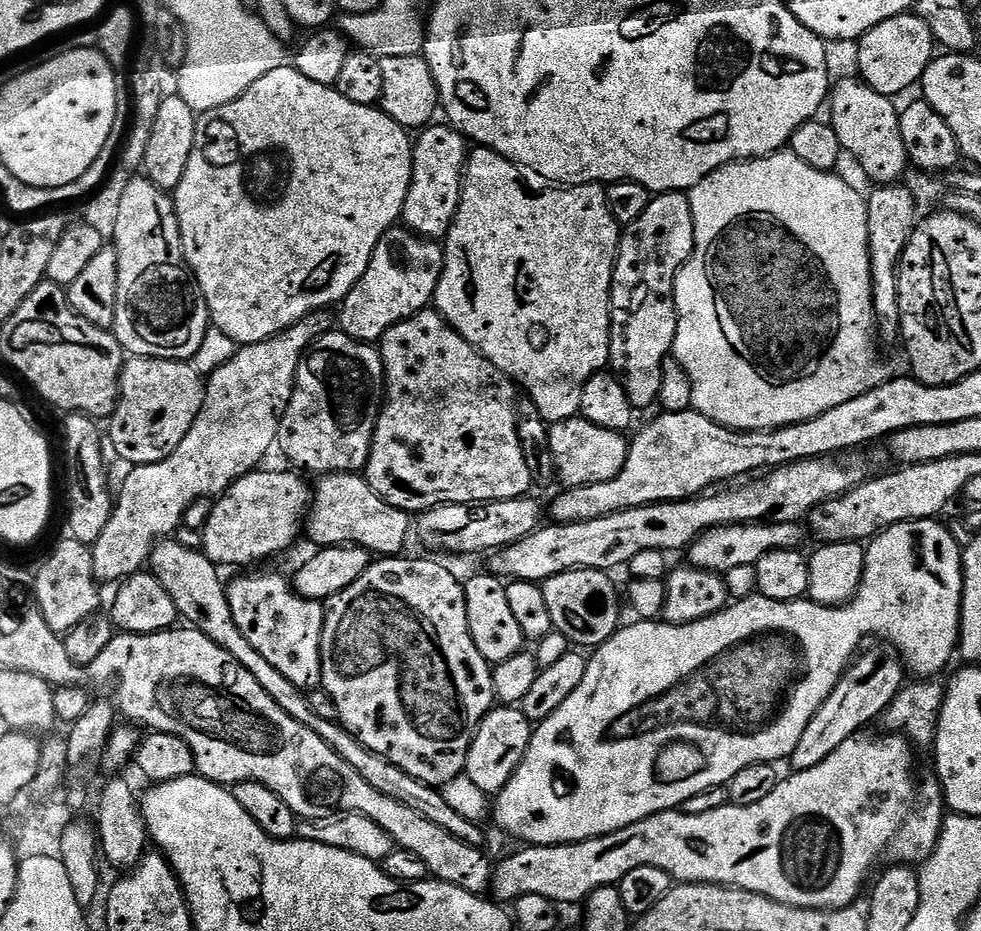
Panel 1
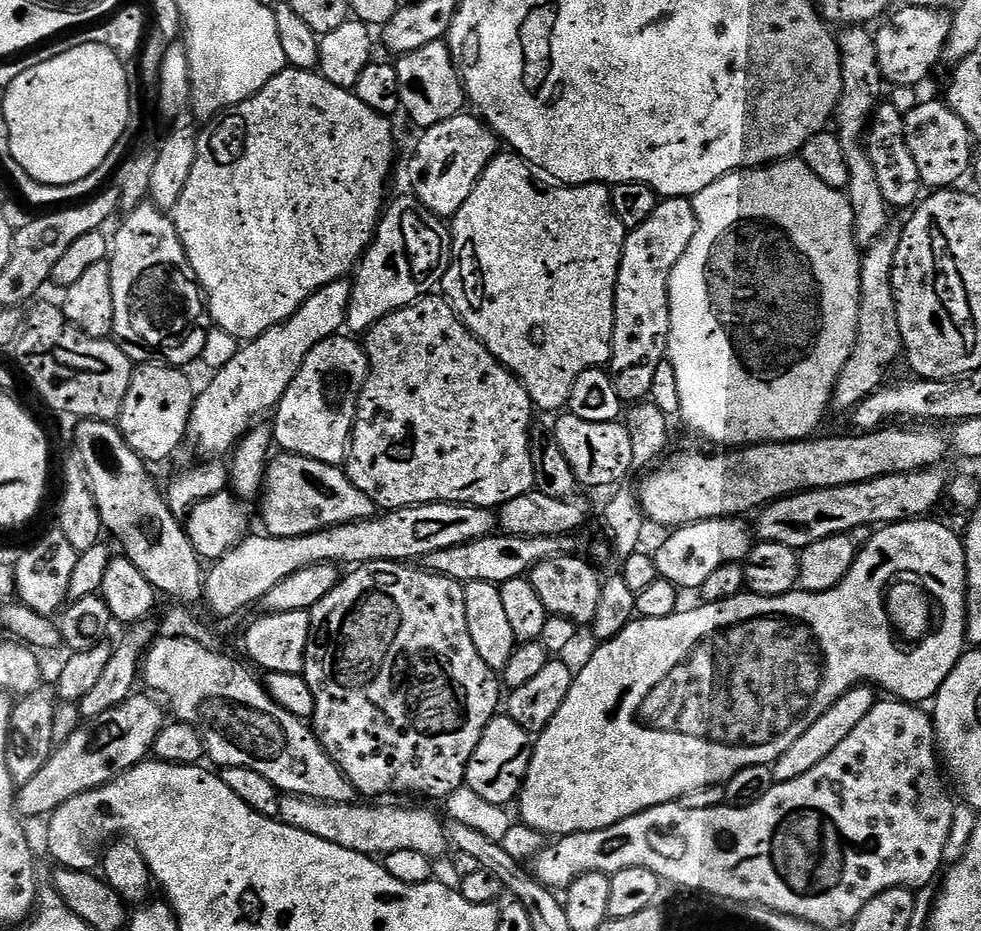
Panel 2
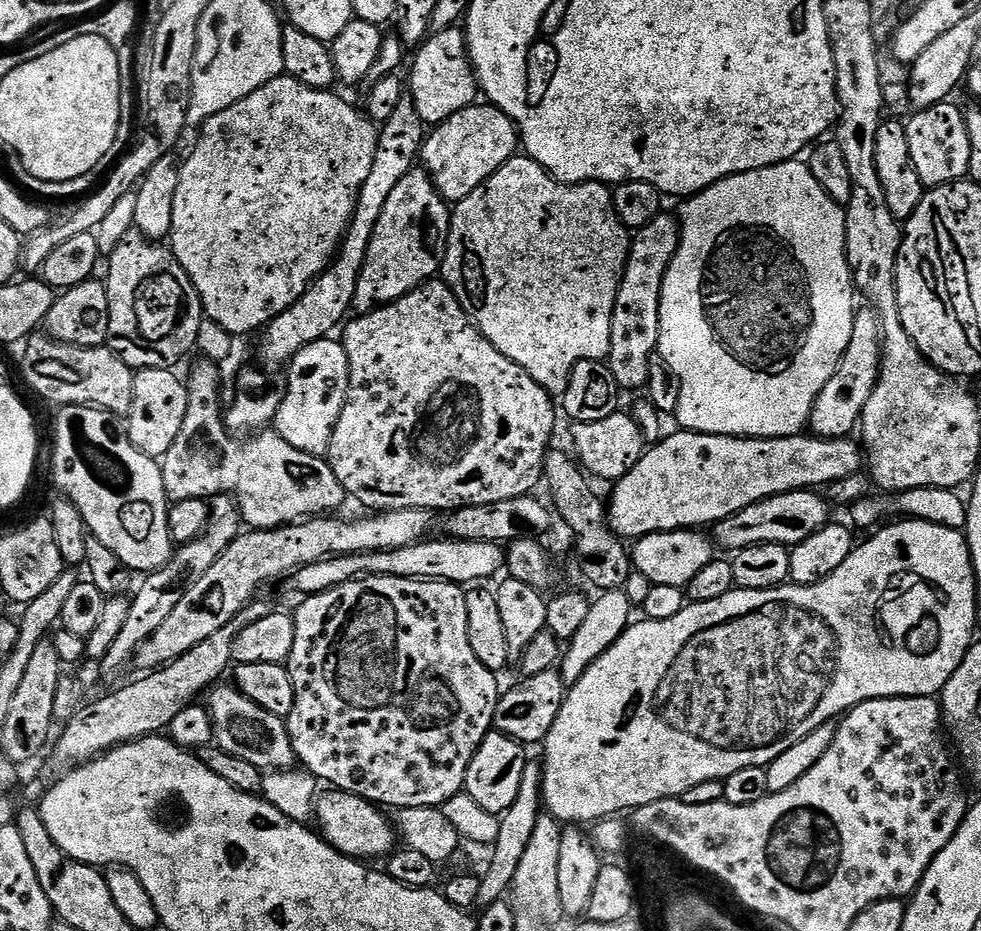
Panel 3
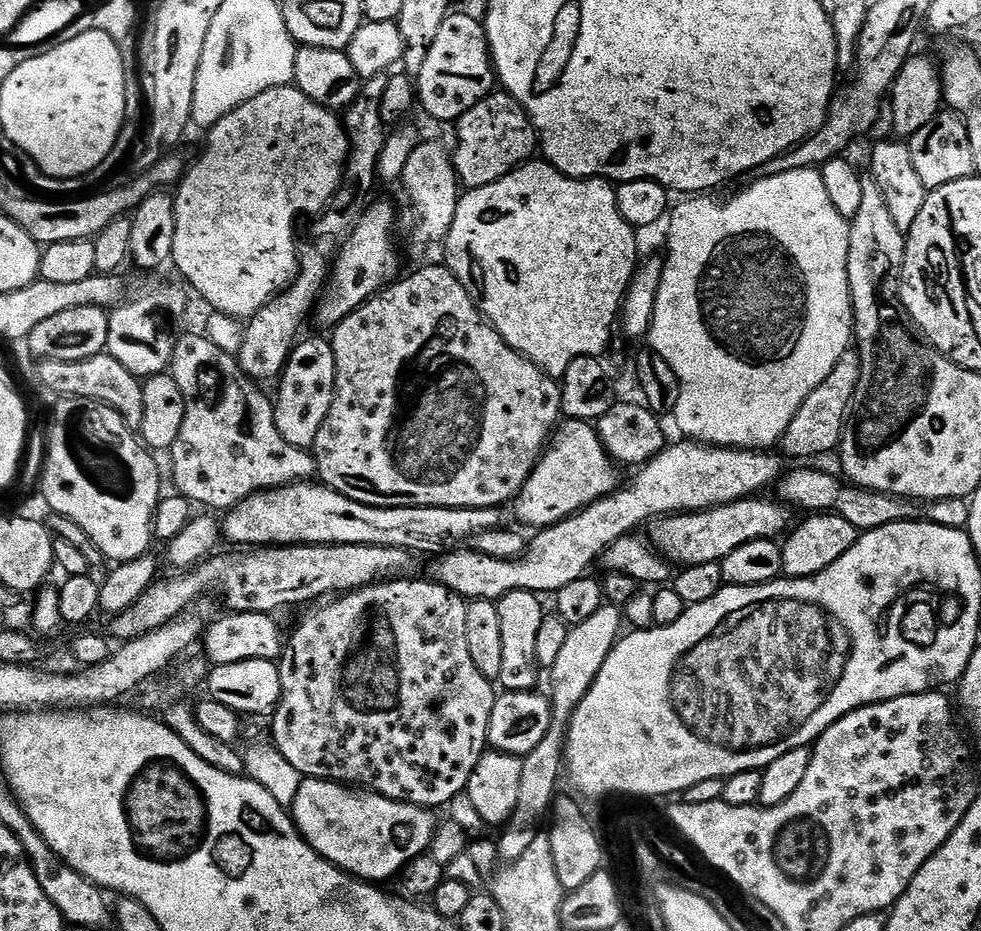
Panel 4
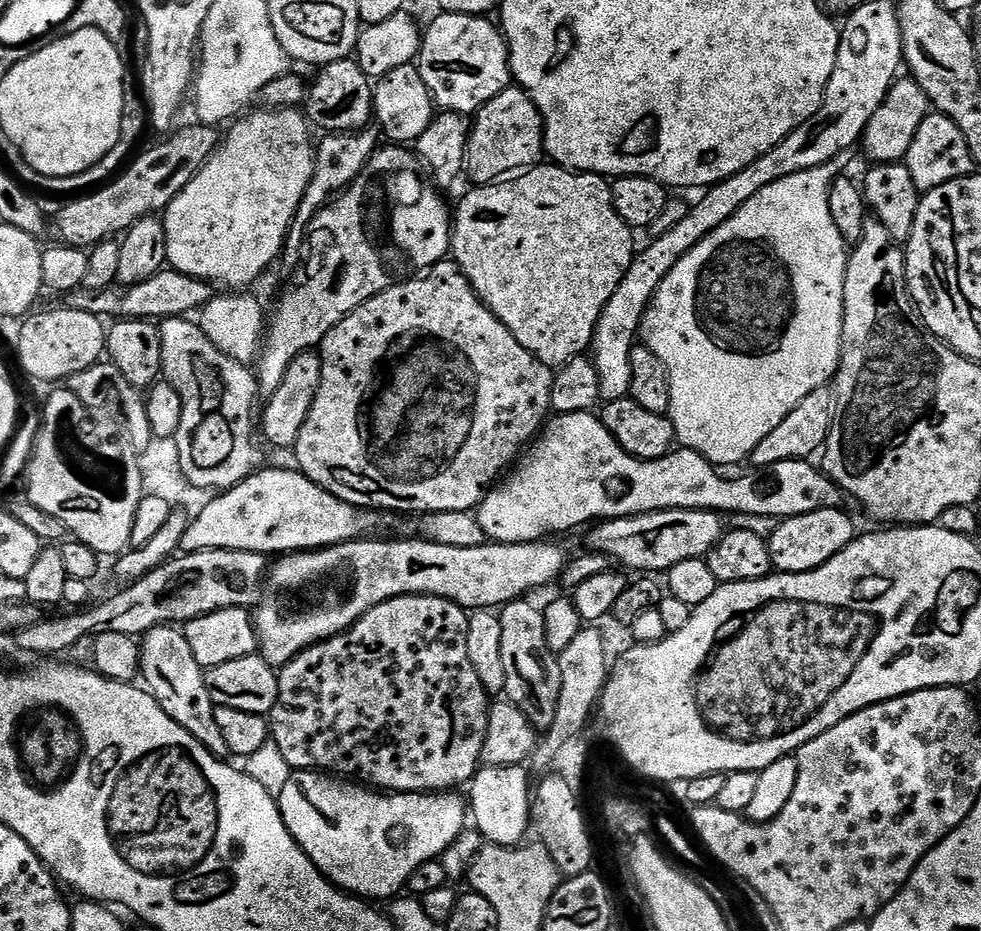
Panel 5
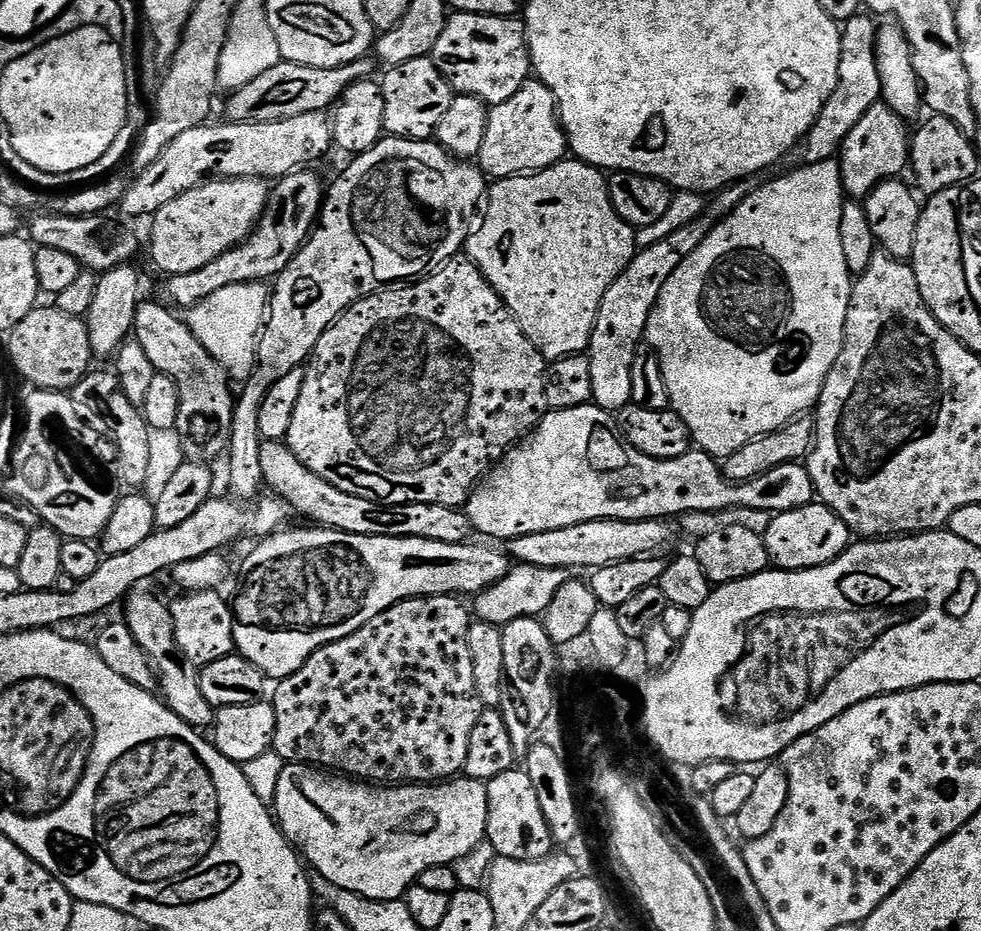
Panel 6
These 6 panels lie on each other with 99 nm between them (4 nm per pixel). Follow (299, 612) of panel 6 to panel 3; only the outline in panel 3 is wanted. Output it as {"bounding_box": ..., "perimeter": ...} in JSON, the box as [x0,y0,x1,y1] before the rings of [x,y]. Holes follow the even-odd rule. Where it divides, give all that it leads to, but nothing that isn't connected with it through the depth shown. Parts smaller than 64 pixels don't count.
{"bounding_box":[607,430,866,538],"perimeter":[[[676,430],[673,436],[665,438],[661,444],[656,444],[647,449],[644,457],[639,460],[634,466],[634,470],[630,470],[630,474],[626,474],[621,480],[615,481],[612,492],[612,504],[607,505],[608,523],[621,538],[639,538],[646,534],[654,534],[655,532],[677,532],[679,528],[689,530],[700,530],[708,524],[715,526],[718,521],[730,518],[734,514],[738,514],[738,510],[746,510],[746,506],[754,506],[754,502],[762,502],[771,496],[778,494],[786,494],[787,492],[803,492],[805,490],[820,490],[823,489],[823,484],[836,484],[839,480],[848,480],[855,474],[859,468],[865,463],[866,456],[862,451],[859,443],[855,444],[855,439],[845,438],[842,440],[827,440],[821,436],[811,434],[801,434],[798,436],[783,436],[782,438],[766,438],[760,439],[759,436],[719,436],[718,434],[706,434],[705,432],[689,432],[687,430]]]}

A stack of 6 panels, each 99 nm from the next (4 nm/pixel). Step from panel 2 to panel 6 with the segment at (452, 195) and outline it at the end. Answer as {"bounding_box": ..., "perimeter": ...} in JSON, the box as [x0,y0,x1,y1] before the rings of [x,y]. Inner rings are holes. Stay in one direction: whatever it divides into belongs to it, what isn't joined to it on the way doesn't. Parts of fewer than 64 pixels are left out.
{"bounding_box":[478,78,569,181],"perimeter":[[[530,78],[514,98],[506,98],[506,102],[489,107],[486,138],[482,138],[478,167],[493,181],[505,180],[546,170],[565,159],[569,152],[568,136],[560,124],[554,94],[541,80]]]}

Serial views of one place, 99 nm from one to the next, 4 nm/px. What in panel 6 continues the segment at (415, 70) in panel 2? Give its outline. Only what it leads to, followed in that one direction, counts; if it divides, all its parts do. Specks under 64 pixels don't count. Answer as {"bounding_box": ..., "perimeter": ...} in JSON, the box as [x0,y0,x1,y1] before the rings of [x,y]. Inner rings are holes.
{"bounding_box":[430,12,532,106],"perimeter":[[[452,12],[438,42],[434,42],[434,50],[430,58],[434,66],[438,66],[442,78],[446,78],[453,93],[462,96],[477,96],[489,106],[506,102],[506,98],[514,98],[514,94],[518,94],[518,90],[522,90],[522,86],[530,79],[532,72],[528,35],[524,33],[523,23],[510,16]]]}

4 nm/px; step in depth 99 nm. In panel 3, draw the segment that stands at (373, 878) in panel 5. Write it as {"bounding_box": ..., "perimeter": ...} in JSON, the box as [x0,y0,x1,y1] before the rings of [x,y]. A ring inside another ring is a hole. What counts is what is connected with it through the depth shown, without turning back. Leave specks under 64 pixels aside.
{"bounding_box":[314,790,397,862],"perimeter":[[[328,790],[328,793],[321,800],[319,797],[314,804],[314,820],[315,823],[320,823],[319,831],[325,841],[333,844],[342,854],[365,862],[372,862],[375,856],[387,857],[397,847],[397,829],[393,821],[384,816],[387,816],[385,809],[370,803],[369,800],[363,800],[360,796],[339,790]]]}

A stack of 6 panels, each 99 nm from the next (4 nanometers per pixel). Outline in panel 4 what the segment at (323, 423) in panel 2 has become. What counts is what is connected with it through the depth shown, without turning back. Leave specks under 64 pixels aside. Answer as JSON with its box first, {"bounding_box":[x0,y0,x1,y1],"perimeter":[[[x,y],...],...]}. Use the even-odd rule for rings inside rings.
{"bounding_box":[274,339,336,449],"perimeter":[[[301,339],[292,349],[278,387],[280,393],[274,396],[274,407],[282,438],[286,438],[290,446],[311,449],[318,430],[322,430],[322,422],[326,422],[326,414],[330,414],[330,406],[336,401],[336,363],[331,343],[327,339]]]}

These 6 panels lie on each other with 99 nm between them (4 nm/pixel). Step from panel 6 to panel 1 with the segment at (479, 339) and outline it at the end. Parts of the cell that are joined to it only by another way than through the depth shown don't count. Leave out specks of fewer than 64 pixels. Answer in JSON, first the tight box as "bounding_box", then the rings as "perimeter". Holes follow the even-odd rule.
{"bounding_box":[366,306,534,514],"perimeter":[[[432,306],[425,308],[423,312],[419,312],[410,318],[406,318],[402,322],[398,322],[394,326],[390,326],[390,330],[386,330],[384,337],[378,342],[378,351],[380,354],[380,361],[384,364],[384,399],[380,410],[380,417],[376,419],[376,429],[374,430],[374,438],[372,439],[372,449],[368,455],[366,479],[368,484],[383,500],[390,502],[390,506],[401,508],[403,512],[419,514],[428,511],[429,508],[437,508],[439,504],[489,504],[491,500],[513,500],[519,496],[529,495],[530,490],[528,490],[528,487],[532,488],[534,483],[531,478],[530,469],[526,466],[526,458],[523,457],[522,446],[519,444],[518,426],[516,425],[516,405],[518,403],[518,395],[516,396],[516,392],[518,393],[518,388],[505,372],[498,370],[498,366],[494,366],[494,362],[490,362],[477,350],[477,348],[470,346],[470,342],[466,342],[466,338],[462,338],[462,334],[458,330],[454,330],[450,327],[444,321],[444,317]]]}

